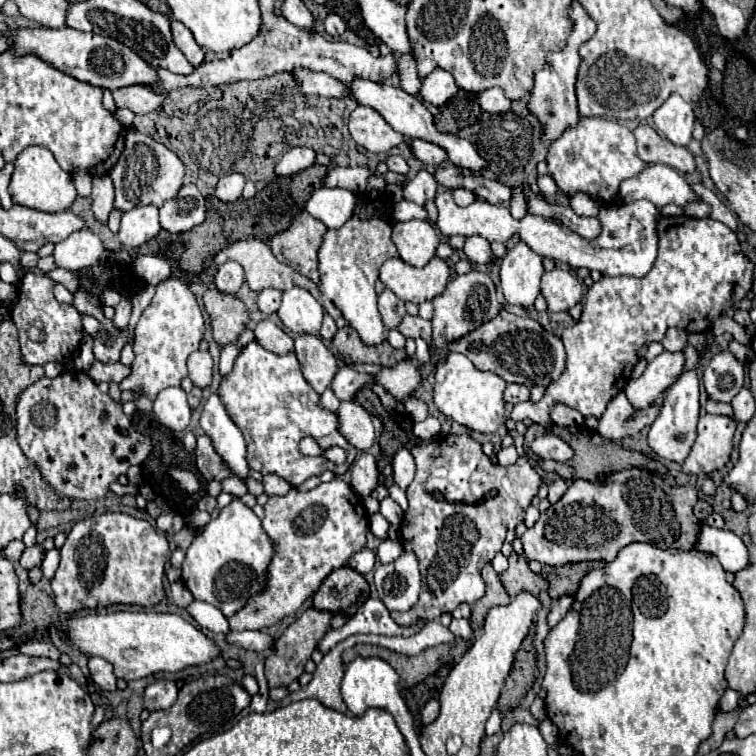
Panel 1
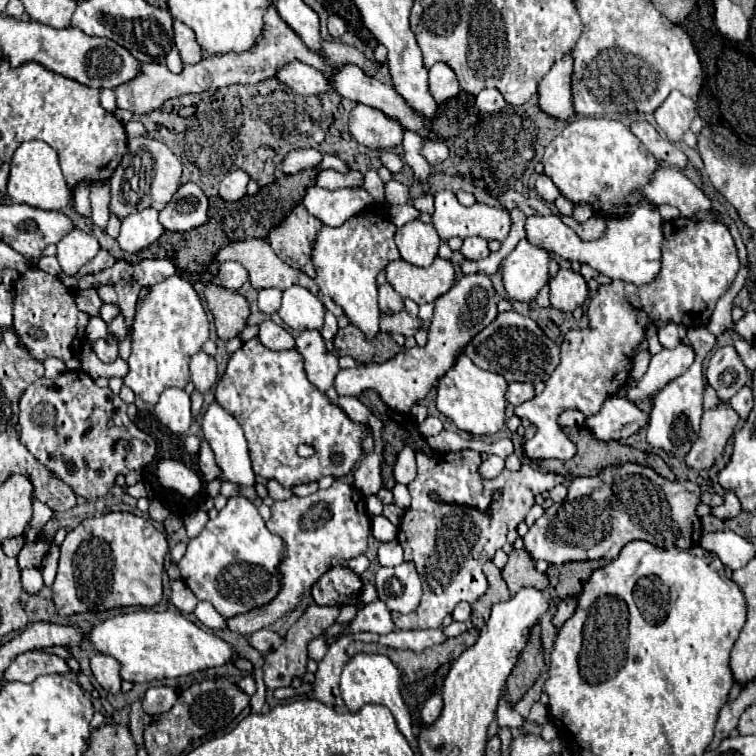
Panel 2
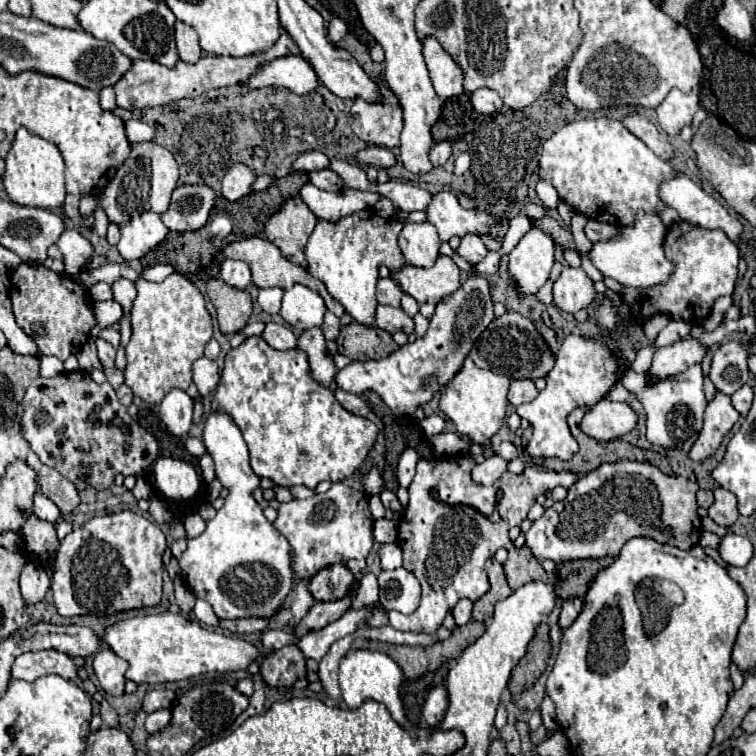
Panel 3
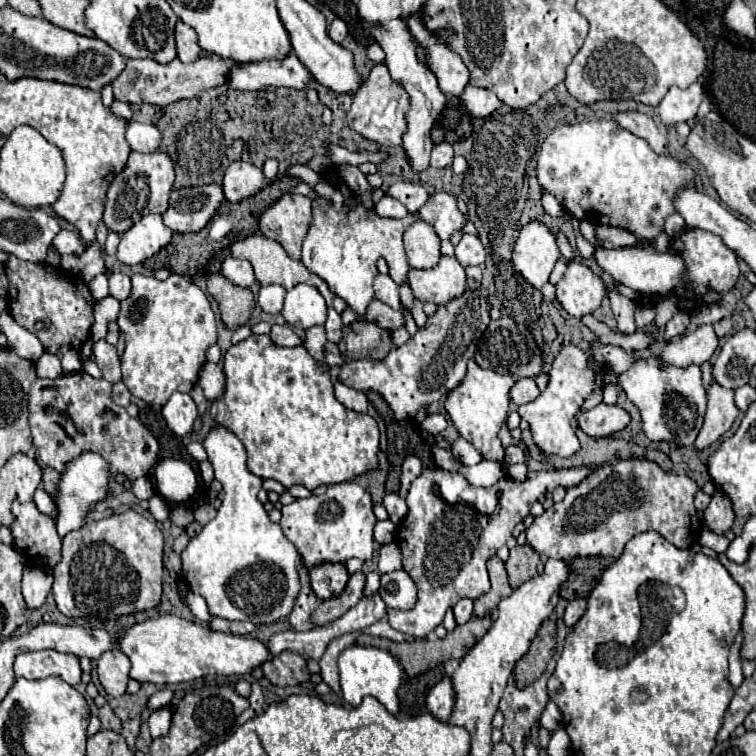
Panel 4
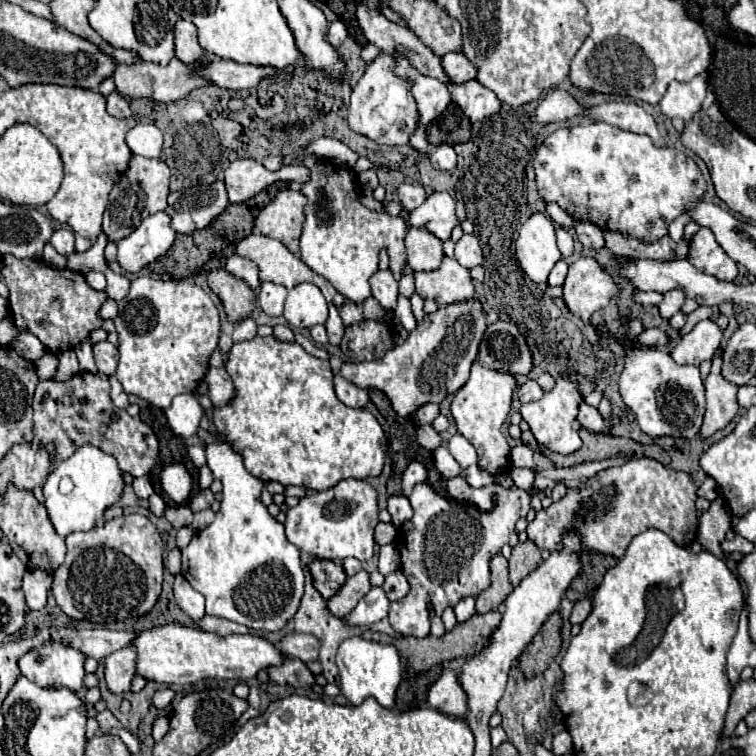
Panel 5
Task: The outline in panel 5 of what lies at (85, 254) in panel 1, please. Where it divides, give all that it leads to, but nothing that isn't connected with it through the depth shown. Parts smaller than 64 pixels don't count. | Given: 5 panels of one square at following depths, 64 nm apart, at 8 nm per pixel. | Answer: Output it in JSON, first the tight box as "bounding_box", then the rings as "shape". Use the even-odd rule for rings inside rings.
{"bounding_box":[50,228,74,254],"shape":[[[60,228],[52,234],[50,244],[56,248],[58,254],[72,254],[74,252],[74,232],[70,228]]]}

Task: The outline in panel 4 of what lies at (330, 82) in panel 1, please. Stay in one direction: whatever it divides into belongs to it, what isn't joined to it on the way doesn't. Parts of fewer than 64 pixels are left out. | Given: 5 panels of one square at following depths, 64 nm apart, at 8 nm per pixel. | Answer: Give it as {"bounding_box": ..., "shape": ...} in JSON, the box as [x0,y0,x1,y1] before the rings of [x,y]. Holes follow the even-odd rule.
{"bounding_box":[230,54,312,90],"shape":[[[290,54],[282,60],[262,60],[238,66],[230,72],[230,86],[238,90],[264,90],[270,86],[286,86],[294,90],[304,90],[312,82],[310,70]]]}

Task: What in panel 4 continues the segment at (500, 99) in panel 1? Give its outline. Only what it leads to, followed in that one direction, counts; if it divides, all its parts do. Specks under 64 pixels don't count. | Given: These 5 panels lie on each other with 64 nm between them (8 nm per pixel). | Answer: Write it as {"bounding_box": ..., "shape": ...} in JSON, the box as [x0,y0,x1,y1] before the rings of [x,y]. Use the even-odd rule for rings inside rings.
{"bounding_box":[462,86,502,118],"shape":[[[466,86],[462,100],[466,102],[466,108],[470,110],[470,114],[476,118],[486,118],[502,106],[502,102],[498,100],[498,96],[492,90],[474,88],[474,86]]]}

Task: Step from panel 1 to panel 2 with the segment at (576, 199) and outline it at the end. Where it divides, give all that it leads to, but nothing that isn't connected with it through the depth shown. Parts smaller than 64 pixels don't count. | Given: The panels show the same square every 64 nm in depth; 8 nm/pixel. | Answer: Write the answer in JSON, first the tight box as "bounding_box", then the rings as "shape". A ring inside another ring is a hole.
{"bounding_box":[572,204,594,222],"shape":[[[574,204],[574,212],[572,212],[572,216],[578,220],[578,222],[586,222],[588,218],[592,218],[594,216],[594,210],[592,210],[592,206],[590,204]]]}

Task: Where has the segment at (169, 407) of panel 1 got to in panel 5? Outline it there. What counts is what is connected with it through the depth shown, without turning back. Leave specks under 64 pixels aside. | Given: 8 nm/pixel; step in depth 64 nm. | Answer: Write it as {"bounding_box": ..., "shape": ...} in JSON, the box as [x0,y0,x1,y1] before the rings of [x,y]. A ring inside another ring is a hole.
{"bounding_box":[166,394,204,438],"shape":[[[192,394],[174,396],[170,408],[166,410],[168,426],[174,430],[174,434],[178,434],[182,438],[196,434],[202,414],[204,414],[204,410],[200,408],[198,400]]]}

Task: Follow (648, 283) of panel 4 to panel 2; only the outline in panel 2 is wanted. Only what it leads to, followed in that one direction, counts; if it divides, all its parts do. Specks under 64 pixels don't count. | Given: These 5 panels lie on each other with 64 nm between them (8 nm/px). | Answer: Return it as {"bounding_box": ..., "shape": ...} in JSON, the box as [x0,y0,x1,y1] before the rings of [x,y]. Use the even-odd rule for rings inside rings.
{"bounding_box":[526,202,662,284],"shape":[[[642,202],[624,216],[604,218],[606,232],[598,240],[586,242],[572,228],[568,228],[558,216],[530,216],[526,220],[526,238],[544,248],[550,254],[556,254],[568,262],[588,264],[600,274],[606,274],[612,280],[626,280],[634,284],[646,284],[660,270],[660,242],[662,242],[662,218],[654,204]]]}

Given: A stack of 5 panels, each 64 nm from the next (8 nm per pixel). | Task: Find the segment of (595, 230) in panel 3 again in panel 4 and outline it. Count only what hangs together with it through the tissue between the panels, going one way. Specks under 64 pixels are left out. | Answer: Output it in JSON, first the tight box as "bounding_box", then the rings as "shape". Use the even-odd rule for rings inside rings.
{"bounding_box":[596,224,634,248],"shape":[[[596,224],[596,238],[598,242],[602,242],[606,248],[614,248],[614,246],[630,246],[630,242],[634,242],[634,236],[624,230],[624,228],[614,228],[614,226],[602,226]]]}

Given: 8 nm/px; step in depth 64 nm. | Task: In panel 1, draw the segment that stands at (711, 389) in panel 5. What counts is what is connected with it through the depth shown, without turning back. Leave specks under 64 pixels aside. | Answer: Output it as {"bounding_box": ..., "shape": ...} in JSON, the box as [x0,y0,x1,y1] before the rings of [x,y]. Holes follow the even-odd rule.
{"bounding_box":[682,414,736,476],"shape":[[[704,414],[698,422],[698,438],[690,450],[690,456],[684,460],[682,470],[696,476],[722,470],[730,462],[734,450],[734,430],[736,420]]]}

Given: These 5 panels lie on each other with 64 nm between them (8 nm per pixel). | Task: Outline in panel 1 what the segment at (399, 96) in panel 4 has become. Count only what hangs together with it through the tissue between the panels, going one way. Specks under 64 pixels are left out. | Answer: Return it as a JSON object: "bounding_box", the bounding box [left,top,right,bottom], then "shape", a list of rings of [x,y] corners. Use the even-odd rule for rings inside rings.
{"bounding_box":[350,106,404,152],"shape":[[[358,106],[350,114],[350,134],[354,142],[368,152],[388,152],[404,142],[404,136],[398,134],[374,108]]]}

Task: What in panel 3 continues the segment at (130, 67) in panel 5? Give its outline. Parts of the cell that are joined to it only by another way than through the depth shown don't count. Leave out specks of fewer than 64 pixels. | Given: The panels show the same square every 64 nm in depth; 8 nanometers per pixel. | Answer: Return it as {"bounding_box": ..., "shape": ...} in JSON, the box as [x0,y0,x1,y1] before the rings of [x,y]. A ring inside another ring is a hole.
{"bounding_box":[114,28,298,110],"shape":[[[280,28],[280,38],[276,40],[276,44],[264,52],[258,54],[250,54],[250,56],[242,56],[242,58],[232,58],[232,56],[204,56],[200,58],[196,64],[186,64],[186,62],[178,62],[176,68],[166,68],[158,62],[150,62],[150,60],[134,60],[134,66],[130,68],[130,72],[126,74],[126,78],[118,80],[114,90],[116,90],[116,104],[120,108],[126,110],[146,110],[146,108],[154,108],[154,106],[162,106],[180,98],[196,98],[212,88],[222,88],[222,86],[234,86],[234,84],[244,84],[250,80],[252,74],[256,74],[256,68],[270,64],[276,58],[294,54],[298,56],[298,44],[290,38],[290,34]]]}

